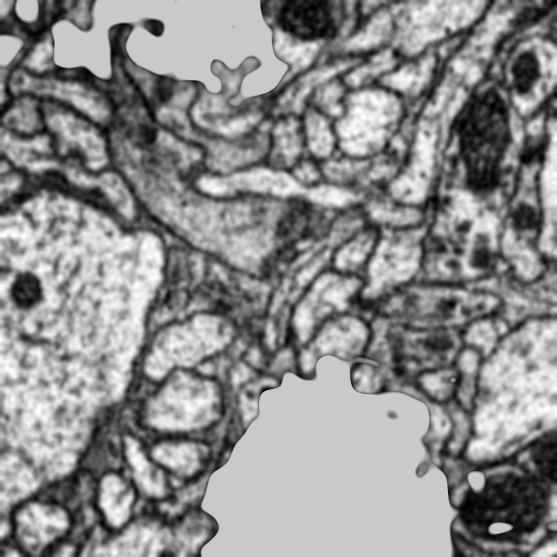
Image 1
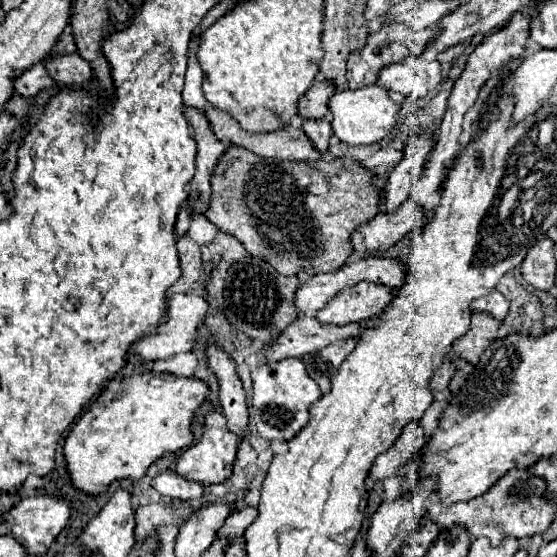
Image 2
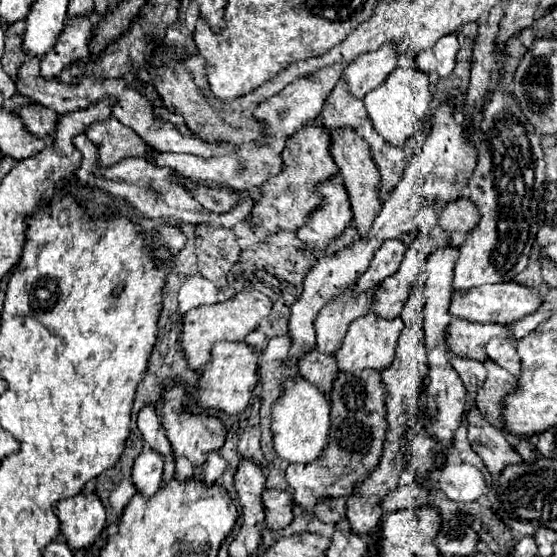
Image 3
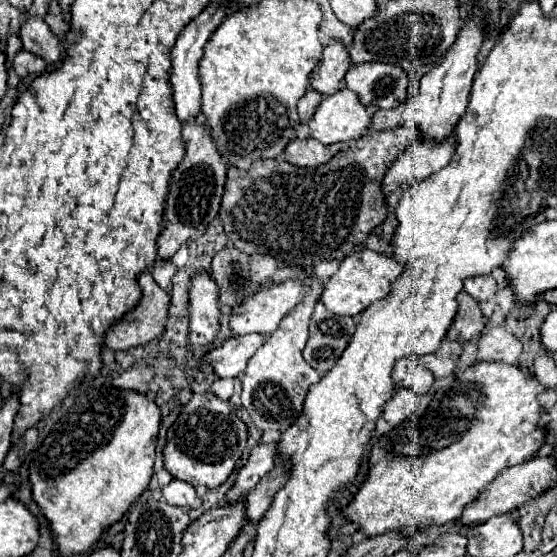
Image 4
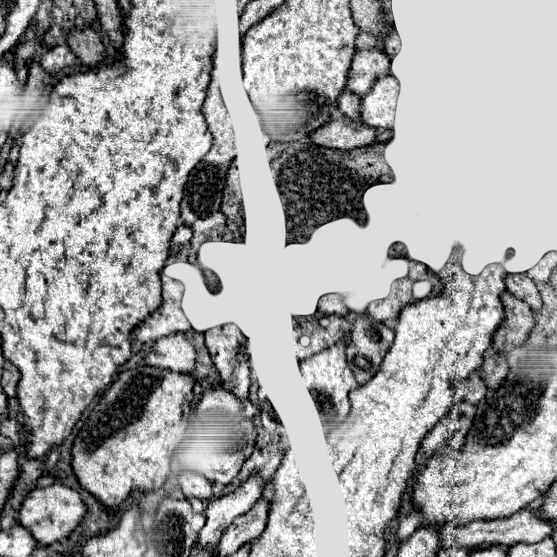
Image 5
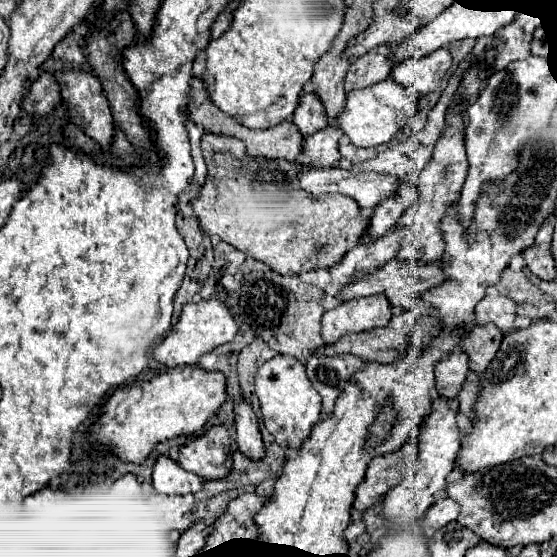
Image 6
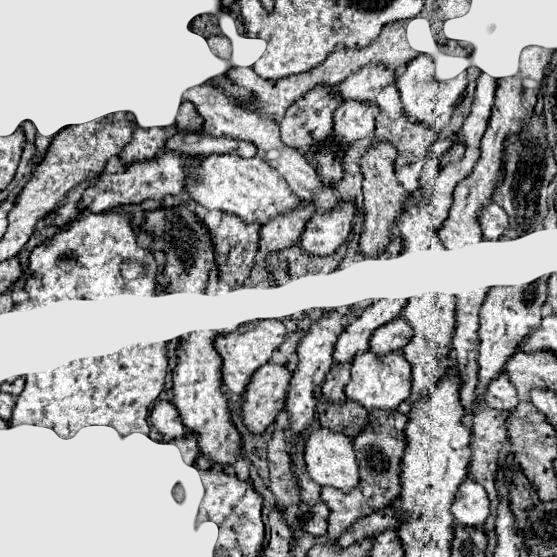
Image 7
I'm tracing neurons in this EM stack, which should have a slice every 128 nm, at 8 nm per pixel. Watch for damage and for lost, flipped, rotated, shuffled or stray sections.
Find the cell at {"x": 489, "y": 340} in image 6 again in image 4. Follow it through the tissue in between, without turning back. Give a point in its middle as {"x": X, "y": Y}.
{"x": 469, "y": 325}

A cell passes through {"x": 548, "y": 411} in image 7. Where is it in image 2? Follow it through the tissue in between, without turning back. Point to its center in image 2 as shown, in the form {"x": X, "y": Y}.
{"x": 496, "y": 304}

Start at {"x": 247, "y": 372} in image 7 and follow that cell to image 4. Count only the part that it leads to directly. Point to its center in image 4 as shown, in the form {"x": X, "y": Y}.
{"x": 148, "y": 323}

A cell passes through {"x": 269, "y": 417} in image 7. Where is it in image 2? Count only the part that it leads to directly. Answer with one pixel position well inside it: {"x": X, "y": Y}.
{"x": 138, "y": 419}

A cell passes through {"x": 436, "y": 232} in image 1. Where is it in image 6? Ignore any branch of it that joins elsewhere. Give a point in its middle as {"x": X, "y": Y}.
{"x": 518, "y": 103}

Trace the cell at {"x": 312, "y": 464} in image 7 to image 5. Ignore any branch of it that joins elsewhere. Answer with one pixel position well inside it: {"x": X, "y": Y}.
{"x": 321, "y": 396}

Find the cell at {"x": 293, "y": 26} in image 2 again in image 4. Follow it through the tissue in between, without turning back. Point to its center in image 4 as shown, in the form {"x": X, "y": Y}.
{"x": 256, "y": 66}

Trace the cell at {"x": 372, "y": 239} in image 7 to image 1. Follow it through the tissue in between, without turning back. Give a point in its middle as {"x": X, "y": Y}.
{"x": 320, "y": 139}

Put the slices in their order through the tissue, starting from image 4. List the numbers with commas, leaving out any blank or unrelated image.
4, 5, 2, 6, 1, 3, 7

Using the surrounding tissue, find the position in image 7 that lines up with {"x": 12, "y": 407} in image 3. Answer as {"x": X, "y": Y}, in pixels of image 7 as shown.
{"x": 28, "y": 403}

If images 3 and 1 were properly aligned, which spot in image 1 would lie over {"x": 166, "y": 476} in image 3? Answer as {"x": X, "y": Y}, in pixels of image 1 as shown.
{"x": 151, "y": 483}

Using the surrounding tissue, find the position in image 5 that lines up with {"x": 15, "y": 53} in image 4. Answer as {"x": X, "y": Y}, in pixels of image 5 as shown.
{"x": 45, "y": 39}

